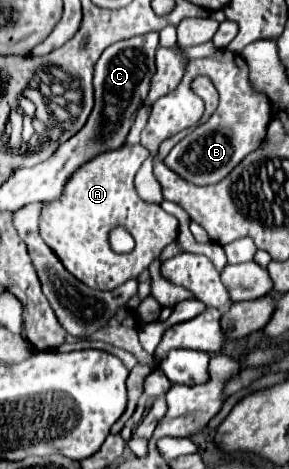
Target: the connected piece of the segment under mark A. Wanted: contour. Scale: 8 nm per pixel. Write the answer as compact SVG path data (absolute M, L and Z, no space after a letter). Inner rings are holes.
M123 145L121 149L102 153L88 161L71 177L61 203L47 203L39 219L43 241L57 253L65 269L90 288L109 291L123 281L137 277L163 251L165 245L177 239L177 219L165 213L159 205L143 201L133 185L135 173L147 159L149 151L143 145ZM123 225L135 237L135 249L117 255L109 249L107 235L111 227Z

